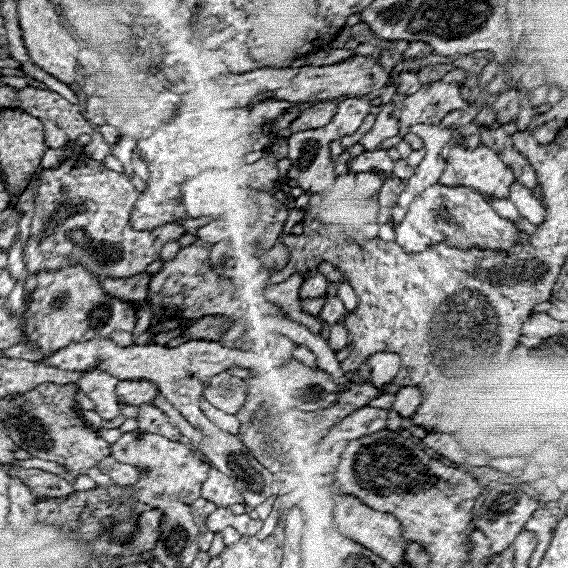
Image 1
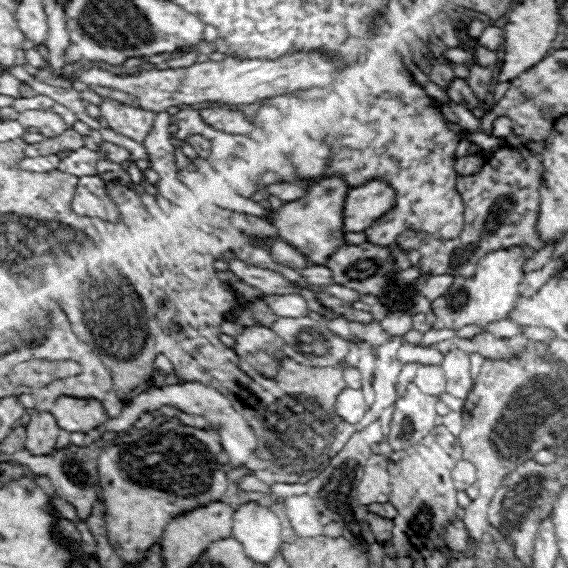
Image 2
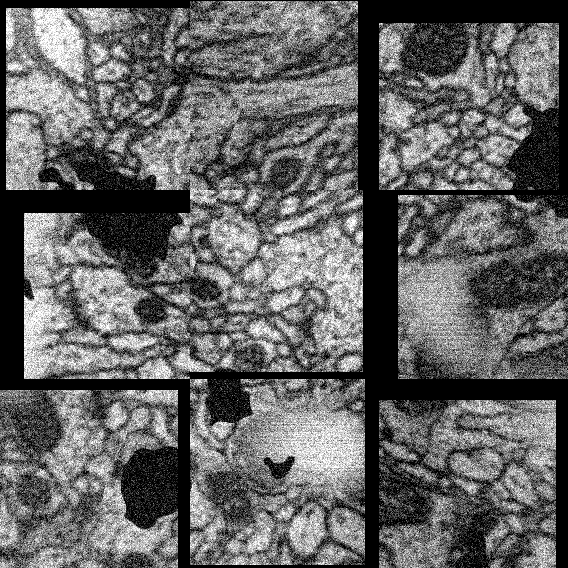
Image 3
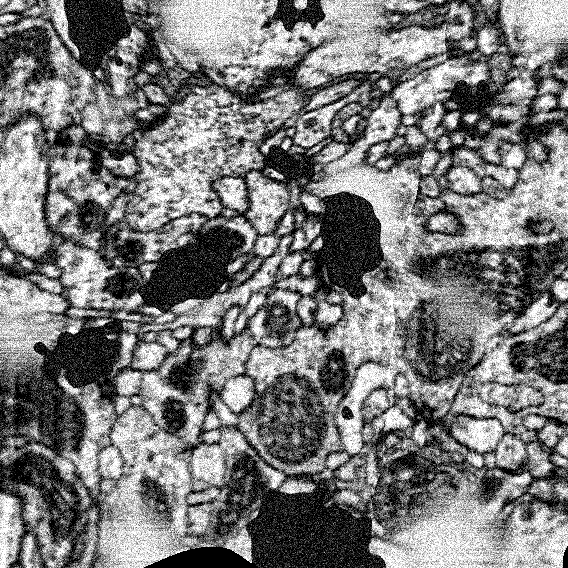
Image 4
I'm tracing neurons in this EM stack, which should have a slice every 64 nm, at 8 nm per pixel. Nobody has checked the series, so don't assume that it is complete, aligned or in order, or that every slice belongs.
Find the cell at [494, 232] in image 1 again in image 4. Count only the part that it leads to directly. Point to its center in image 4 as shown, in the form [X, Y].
[447, 224]

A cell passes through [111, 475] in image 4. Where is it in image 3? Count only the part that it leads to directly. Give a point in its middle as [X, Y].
[101, 466]

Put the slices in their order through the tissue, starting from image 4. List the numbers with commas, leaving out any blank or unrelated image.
4, 2, 3, 1

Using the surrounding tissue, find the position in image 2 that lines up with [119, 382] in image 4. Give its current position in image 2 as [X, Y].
[454, 399]

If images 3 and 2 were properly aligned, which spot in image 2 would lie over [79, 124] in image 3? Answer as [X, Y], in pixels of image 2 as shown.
[510, 117]

